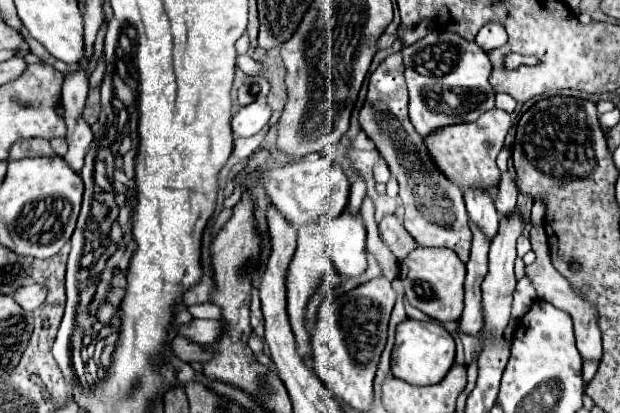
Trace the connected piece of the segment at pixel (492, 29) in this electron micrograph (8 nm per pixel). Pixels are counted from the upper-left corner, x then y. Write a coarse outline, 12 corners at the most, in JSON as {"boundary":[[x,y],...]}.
{"boundary":[[489,21],[479,29],[475,41],[485,51],[507,43],[501,23]]}

